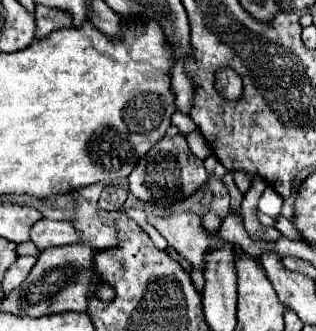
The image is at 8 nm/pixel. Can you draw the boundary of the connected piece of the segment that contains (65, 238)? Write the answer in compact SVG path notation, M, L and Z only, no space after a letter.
M42 218L32 226L30 230L30 240L36 244L40 252L52 246L64 246L64 244L76 244L80 242L76 230L68 222L54 222L48 218Z

